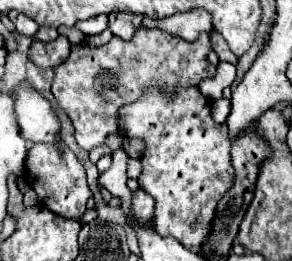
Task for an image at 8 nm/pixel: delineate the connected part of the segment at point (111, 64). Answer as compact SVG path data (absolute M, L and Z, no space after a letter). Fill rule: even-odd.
M138 28L128 42L114 36L104 46L76 44L70 48L70 56L54 70L52 94L76 128L78 146L92 150L104 144L104 138L110 132L120 130L118 108L136 102L146 86L158 86L166 92L174 92L176 86L198 86L204 78L212 78L216 66L208 62L208 52L208 32L200 34L196 42L186 42L178 36L168 36L168 32L144 28Z

